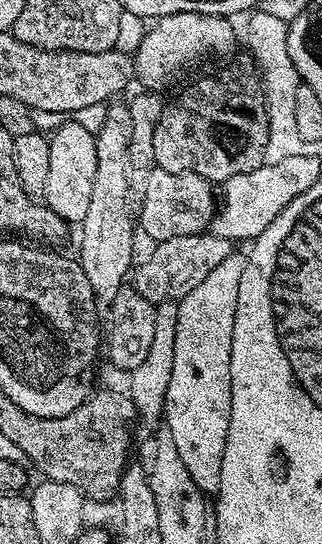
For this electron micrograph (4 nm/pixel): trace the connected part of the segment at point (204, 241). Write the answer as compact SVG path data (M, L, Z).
M210 231L194 233L193 235L177 235L173 239L165 239L154 246L155 250L136 264L133 269L133 287L145 299L156 303L182 301L209 271L214 271L220 263L231 256L233 242L219 237Z

